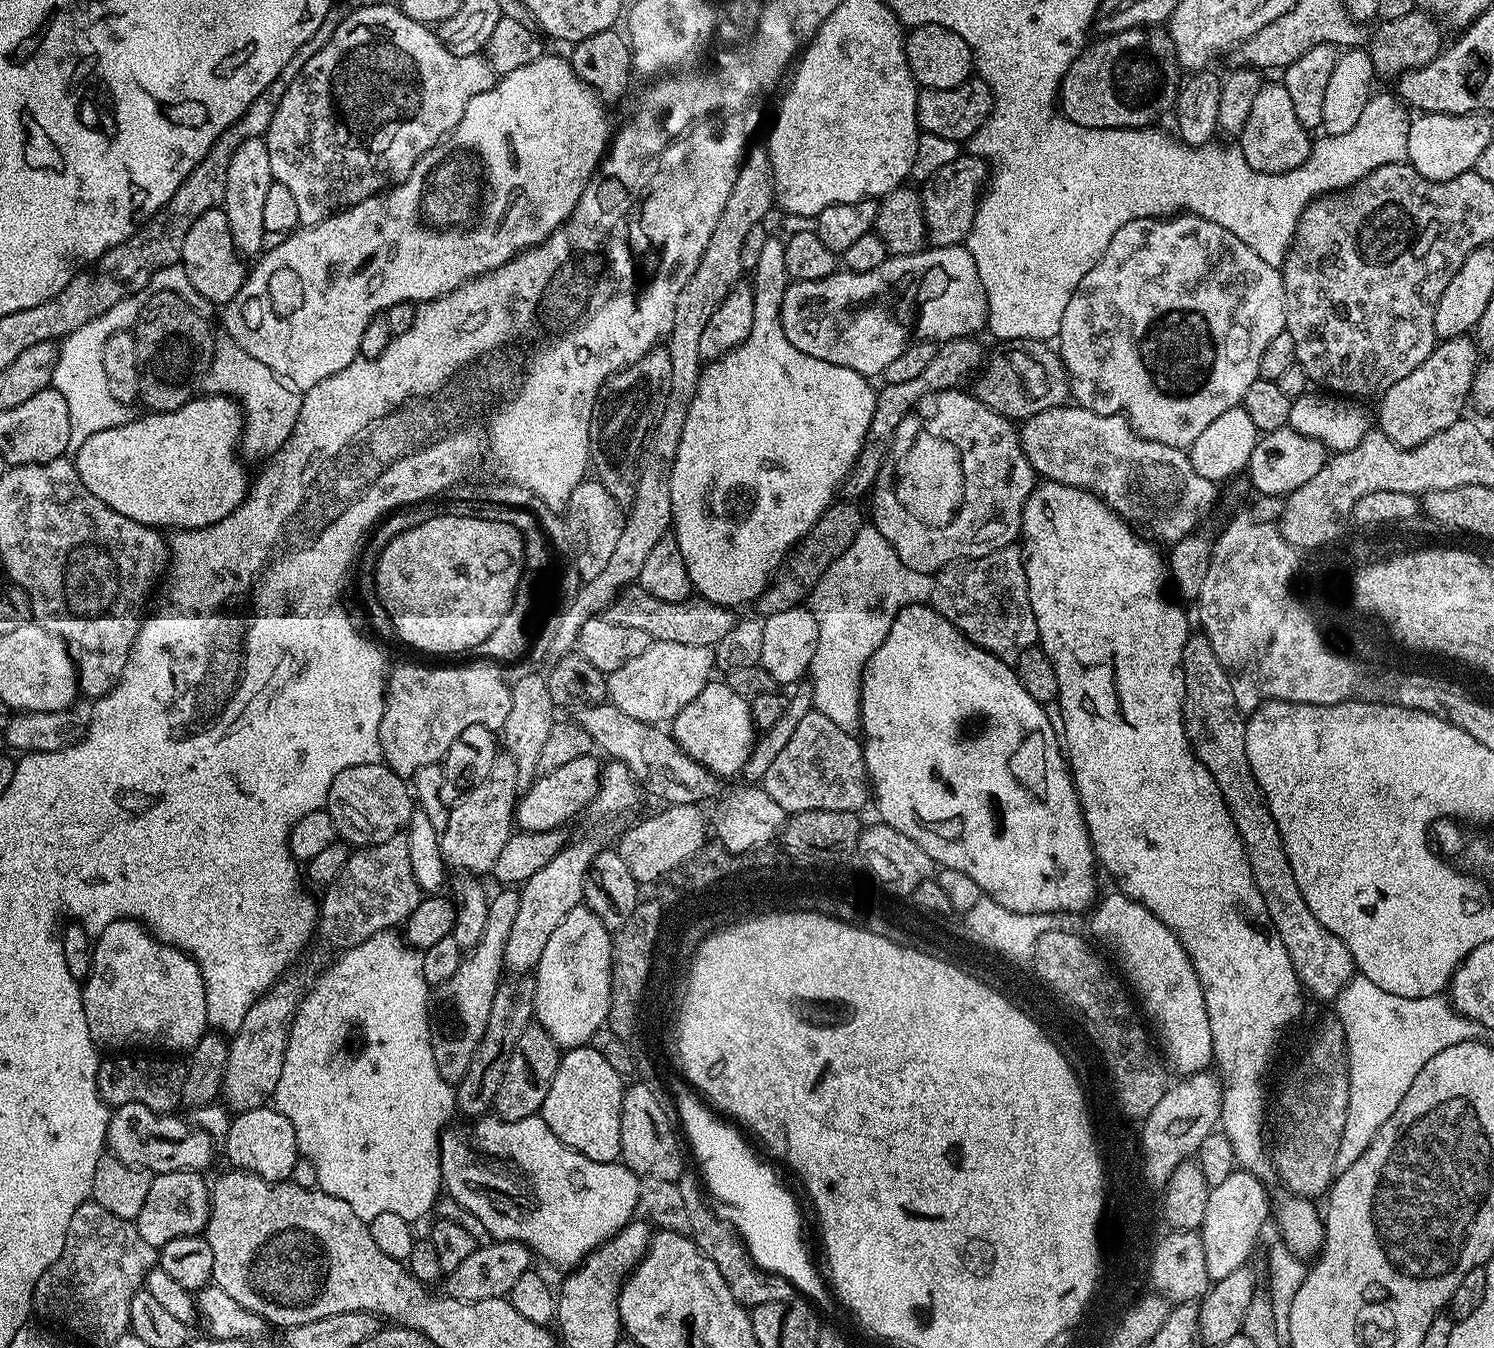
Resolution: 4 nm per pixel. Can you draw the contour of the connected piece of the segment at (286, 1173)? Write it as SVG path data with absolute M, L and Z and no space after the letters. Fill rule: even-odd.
M265 1106L246 1110L232 1116L232 1125L228 1136L222 1141L222 1148L228 1151L228 1160L233 1169L248 1172L272 1184L288 1182L292 1179L292 1171L298 1159L294 1126L290 1126L290 1118L282 1114L274 1106Z

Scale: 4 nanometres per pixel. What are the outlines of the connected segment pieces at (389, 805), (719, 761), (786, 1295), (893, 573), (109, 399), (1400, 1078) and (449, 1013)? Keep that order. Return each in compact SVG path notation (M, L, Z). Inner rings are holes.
M383 762L350 766L346 770L342 770L342 774L338 774L334 778L334 782L330 782L326 805L330 818L334 818L337 837L349 846L371 846L401 835L411 822L414 807L413 793L411 796L404 784L407 784L405 777L394 774L394 770L390 770L388 765Z
M710 682L670 721L672 737L690 758L698 761L717 778L727 778L743 769L752 753L752 746L758 736L758 729L752 723L752 706L749 697L730 690L726 682Z
M685 1174L678 1181L682 1202L686 1202L686 1215L690 1218L690 1238L702 1249L706 1258L718 1266L722 1278L726 1278L726 1286L730 1286L730 1294L734 1294L737 1302L749 1310L762 1306L762 1302L786 1302L793 1299L791 1282L756 1265L756 1259L748 1252L739 1231L729 1221L728 1225L722 1217L716 1216L715 1210L708 1205L709 1197L701 1181L693 1176Z
M875 526L858 530L850 550L822 574L810 597L810 607L818 622L818 646L810 669L815 711L826 714L842 730L860 732L860 683L864 667L874 650L886 642L886 634L890 634L890 626L894 626L894 618L902 608L931 601L932 582L929 573L910 570Z
M115 311L107 312L97 321L86 322L69 336L63 337L58 348L56 365L52 371L51 387L66 398L66 410L70 410L70 442L69 449L75 450L90 438L90 434L98 434L98 430L117 428L128 423L130 419L129 405L119 404L110 394L110 382L106 382L106 370L102 366L102 354L106 342L117 331Z
M1359 974L1353 975L1347 986L1336 995L1334 1001L1335 1019L1342 1022L1346 1042L1348 1043L1348 1081L1350 1082L1350 1102L1346 1106L1346 1127L1342 1129L1342 1142L1338 1142L1338 1158L1336 1159L1337 1173L1342 1173L1358 1158L1362 1158L1362 1153L1366 1146L1374 1138L1374 1134L1398 1110L1398 1102L1406 1098L1406 1090L1414 1086L1414 1078L1418 1078L1418 1070L1434 1058L1446 1046L1454 1046L1463 1040L1473 1039L1477 1035L1478 1025L1476 1021L1469 1020L1461 1016L1451 1003L1443 995L1427 996L1426 998L1402 998L1398 994L1386 994L1370 978Z
M512 886L501 887L499 891L497 896L495 893L488 901L486 930L482 930L478 946L467 949L458 970L448 981L439 984L430 1000L428 1021L432 1027L430 1042L434 1050L434 1062L438 1062L438 1074L442 1074L445 1082L453 1086L459 1084L466 1074L470 1058L474 1050L478 1050L478 1042L482 1042L494 994L506 972L504 951L510 938L510 929L514 926L514 917L518 915L520 894Z

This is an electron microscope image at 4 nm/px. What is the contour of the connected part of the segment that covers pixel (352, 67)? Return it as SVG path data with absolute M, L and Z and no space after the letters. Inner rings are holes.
M385 2L382 6L351 9L348 17L338 26L338 30L334 30L330 42L326 42L326 46L322 46L322 50L318 50L318 54L314 54L314 58L310 58L306 66L302 66L294 82L290 82L286 94L282 94L282 102L278 102L278 110L274 110L266 133L272 179L275 183L286 186L286 190L290 190L291 196L296 199L301 225L311 226L322 222L327 216L334 216L346 208L352 208L358 202L385 191L391 185L401 184L410 174L414 162L418 162L418 158L422 158L426 150L433 148L439 140L444 139L454 130L454 126L458 126L466 110L468 99L474 94L482 94L493 88L497 79L497 72L489 66L483 55L450 54L450 50L442 46L439 35L429 25L414 22L414 18L400 11L395 3Z

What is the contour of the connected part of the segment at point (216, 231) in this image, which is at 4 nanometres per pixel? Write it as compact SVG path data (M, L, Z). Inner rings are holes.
M223 207L211 208L190 226L186 233L186 243L182 245L182 269L184 276L188 279L188 284L204 300L209 300L212 304L223 306L231 302L234 294L242 290L246 275L242 256L236 251L234 240L231 237L230 224L224 213Z

